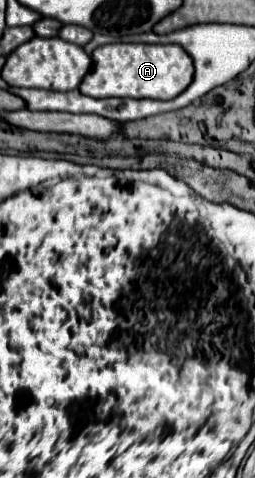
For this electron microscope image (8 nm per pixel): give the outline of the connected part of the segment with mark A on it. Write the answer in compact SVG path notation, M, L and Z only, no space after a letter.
M115 43L93 51L93 65L79 89L89 97L137 97L173 99L185 91L193 79L193 59L179 45Z

